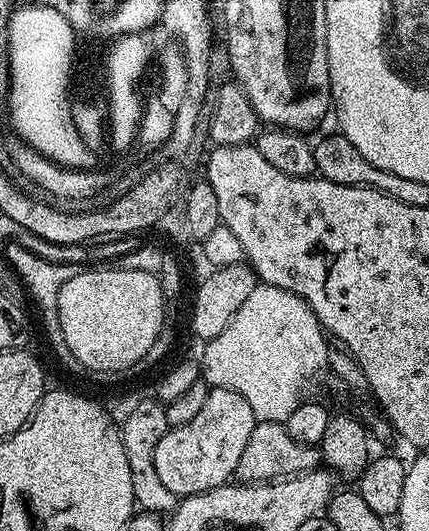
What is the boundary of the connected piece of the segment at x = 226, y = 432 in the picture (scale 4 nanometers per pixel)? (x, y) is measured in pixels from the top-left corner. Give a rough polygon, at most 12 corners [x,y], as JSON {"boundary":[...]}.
{"boundary":[[215,386],[188,424],[171,426],[155,466],[185,496],[227,485],[256,419]]}

